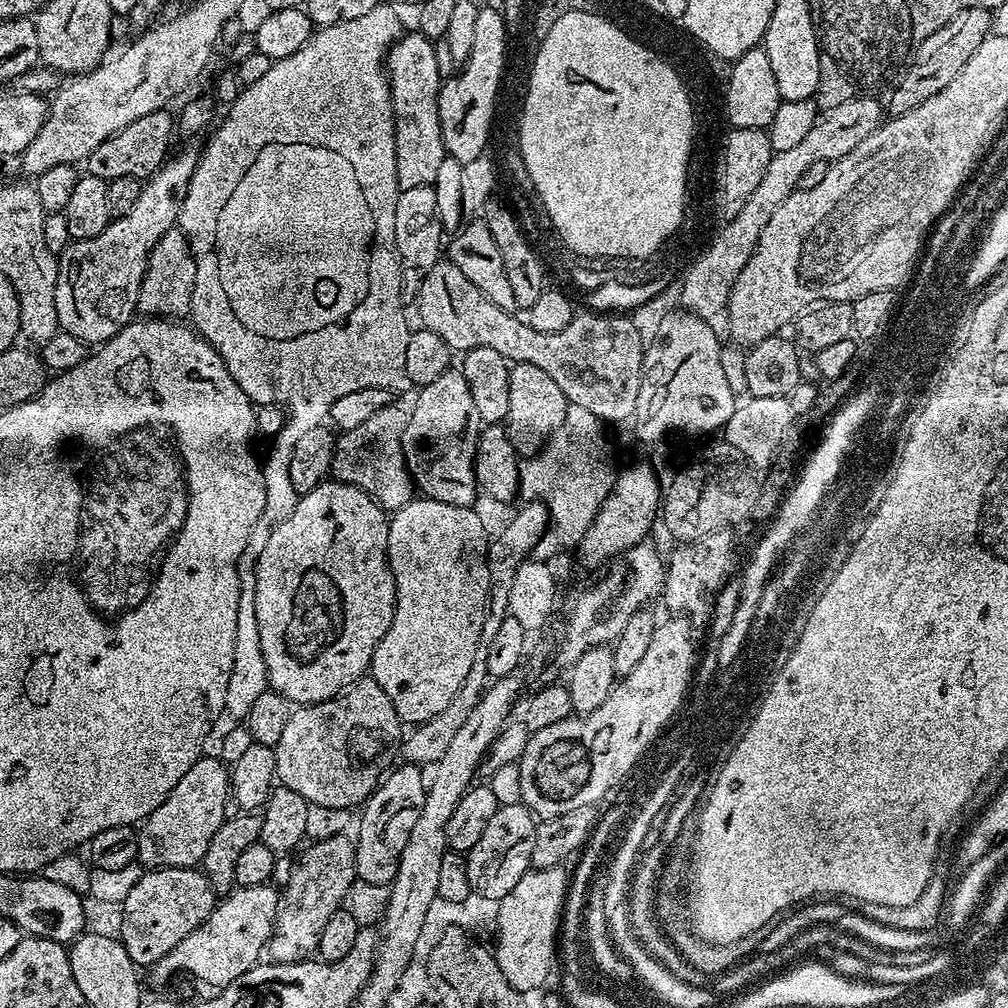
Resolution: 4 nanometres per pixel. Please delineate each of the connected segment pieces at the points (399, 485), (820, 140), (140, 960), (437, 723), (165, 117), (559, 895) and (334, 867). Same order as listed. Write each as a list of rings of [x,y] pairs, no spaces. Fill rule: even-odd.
[[[389,406],[366,418],[362,426],[343,433],[337,439],[331,475],[368,495],[385,510],[406,506],[414,498],[414,485],[404,463],[404,431],[408,425],[405,409]]]
[[[875,95],[859,96],[852,98],[850,102],[842,102],[842,106],[834,106],[823,113],[822,118],[817,119],[816,124],[798,142],[798,146],[793,146],[791,150],[773,152],[770,158],[770,166],[766,166],[766,175],[762,177],[762,182],[758,182],[754,194],[746,200],[746,206],[738,210],[738,216],[730,222],[726,230],[719,236],[719,243],[712,248],[712,252],[704,257],[698,265],[687,269],[686,275],[682,280],[684,289],[680,292],[680,300],[685,309],[691,310],[697,316],[713,318],[725,311],[728,307],[728,299],[732,293],[734,282],[738,274],[750,262],[750,258],[756,253],[758,242],[762,238],[762,230],[766,230],[770,223],[770,217],[774,215],[774,210],[786,202],[786,198],[791,192],[800,188],[800,179],[814,162],[826,162],[831,164],[834,160],[840,160],[858,142],[866,142],[870,134],[879,130],[880,125],[885,123],[886,108],[883,103],[879,104]]]
[[[199,867],[154,868],[145,871],[120,912],[118,939],[137,966],[151,966],[171,952],[191,931],[206,922],[217,908],[218,897]]]
[[[524,502],[524,505],[512,516],[512,521],[501,530],[500,533],[491,537],[488,545],[488,606],[482,624],[482,634],[480,644],[475,650],[473,665],[470,666],[470,674],[466,674],[466,682],[462,682],[458,694],[450,698],[449,704],[439,714],[434,714],[425,724],[419,725],[415,730],[403,737],[402,756],[407,763],[417,766],[435,765],[437,760],[446,754],[450,747],[450,742],[454,739],[454,734],[458,734],[458,729],[465,724],[466,718],[470,715],[470,710],[478,704],[483,696],[489,681],[488,667],[486,666],[487,655],[489,654],[489,644],[502,626],[508,615],[508,599],[510,598],[510,582],[514,582],[514,573],[518,566],[522,566],[524,560],[529,559],[538,546],[538,542],[548,531],[550,521],[548,518],[548,507],[539,502]]]
[[[168,110],[151,112],[146,118],[138,118],[126,126],[118,134],[106,138],[98,150],[94,150],[86,161],[86,172],[89,176],[97,176],[111,181],[120,178],[132,178],[139,182],[147,181],[169,159],[168,147],[172,144],[172,130],[174,134],[174,116]]]
[[[563,867],[529,870],[520,879],[518,886],[514,886],[510,894],[499,900],[494,927],[494,955],[506,981],[520,992],[545,987],[548,975],[552,972],[552,963],[553,966],[557,963],[557,932],[560,929],[560,917],[570,877],[564,871]]]
[[[344,835],[309,843],[299,853],[299,856],[300,861],[298,858],[293,863],[290,878],[279,893],[276,918],[272,923],[272,933],[266,947],[267,959],[278,964],[294,964],[305,959],[309,954],[316,952],[318,938],[322,934],[322,926],[326,926],[326,921],[330,918],[330,914],[334,914],[342,907],[345,903],[344,899],[348,896],[348,891],[352,888],[352,884],[357,883],[356,845]]]

